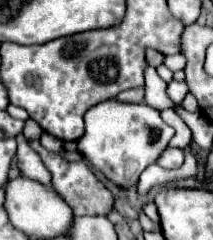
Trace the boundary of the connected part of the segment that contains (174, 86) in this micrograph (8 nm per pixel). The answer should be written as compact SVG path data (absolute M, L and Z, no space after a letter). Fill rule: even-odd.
M171 81L169 87L167 87L167 95L169 95L175 103L181 103L187 93L189 93L189 87L187 87L185 81L181 81L181 83L179 83L179 81Z

